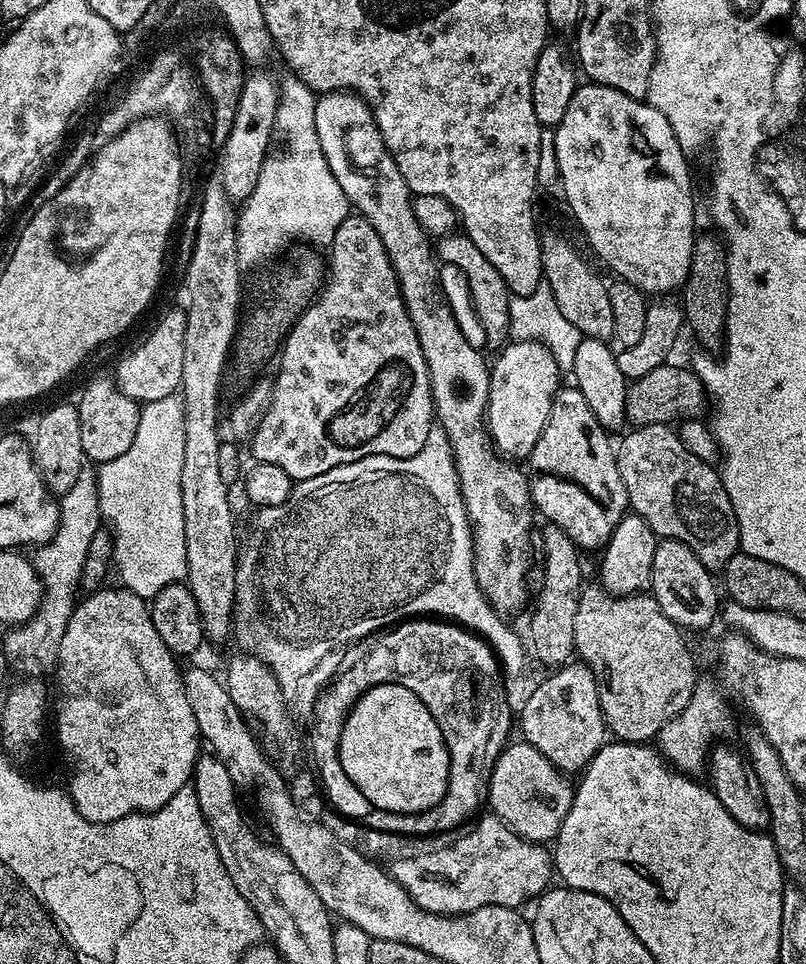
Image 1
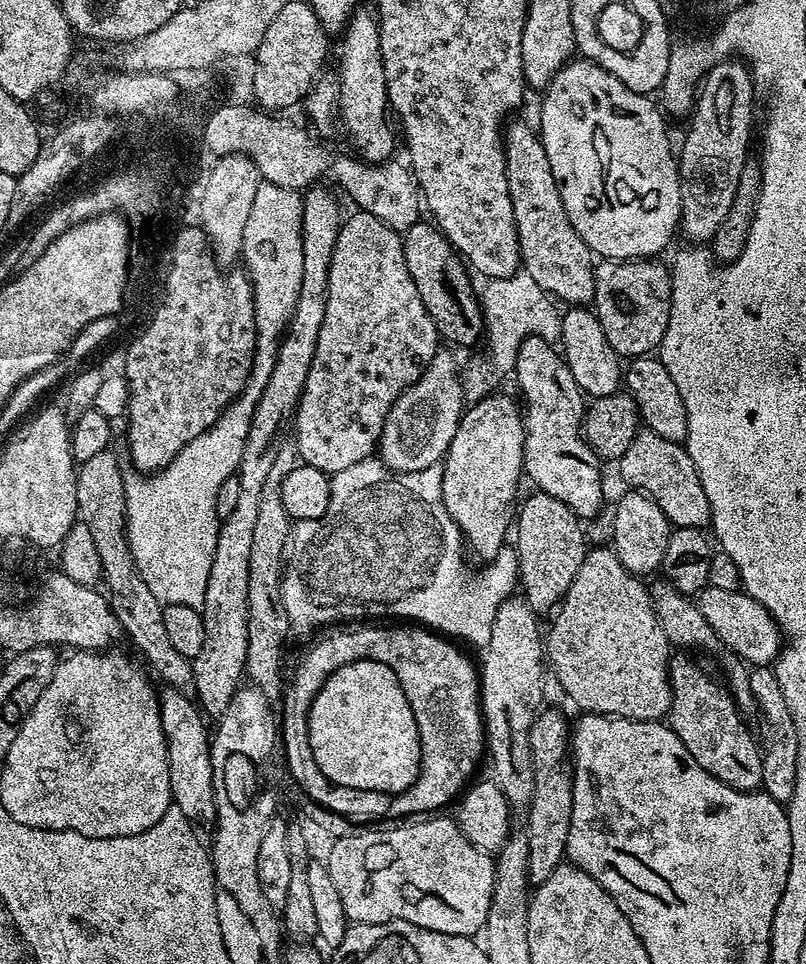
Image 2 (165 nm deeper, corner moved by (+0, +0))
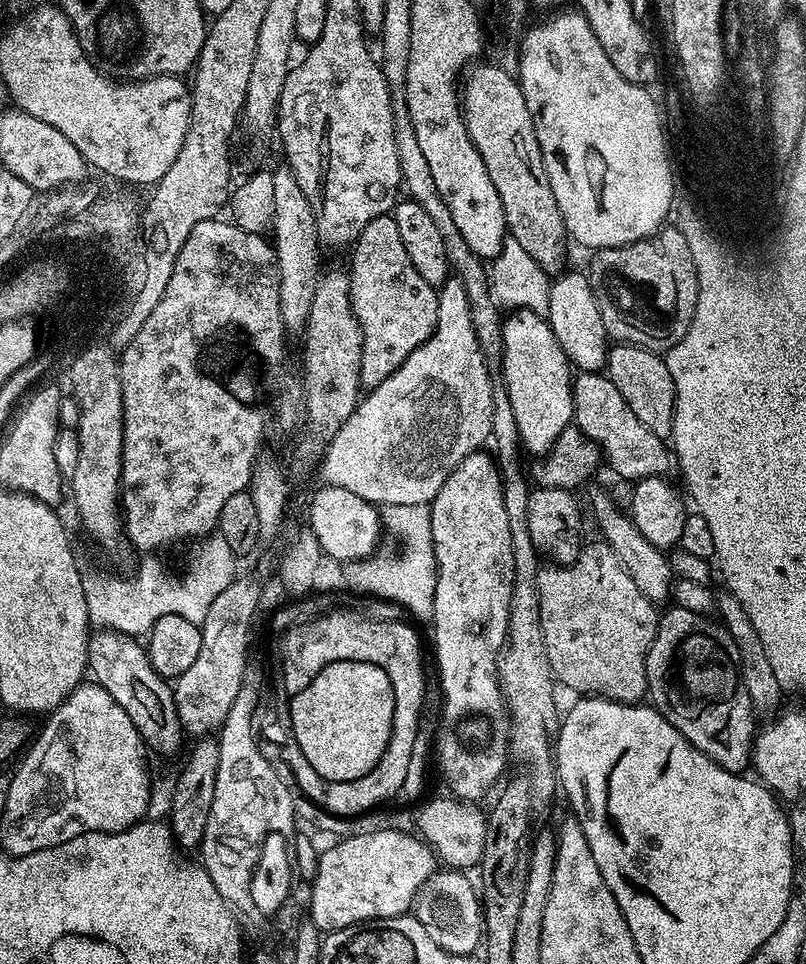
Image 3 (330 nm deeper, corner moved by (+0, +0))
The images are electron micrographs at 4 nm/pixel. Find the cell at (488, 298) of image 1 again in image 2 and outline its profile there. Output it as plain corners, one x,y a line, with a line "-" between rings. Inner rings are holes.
432,222
410,226
410,230
403,233
402,239
406,270
410,270
410,278
414,278
414,286
418,286
418,294
422,294
422,302
436,324
437,332
452,344
476,344
480,336
482,340
486,332
486,317
477,289
476,292
472,289
473,277
460,253

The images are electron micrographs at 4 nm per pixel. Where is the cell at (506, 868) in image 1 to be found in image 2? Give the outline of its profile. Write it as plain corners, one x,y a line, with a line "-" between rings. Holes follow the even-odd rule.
444,814
419,822
404,822
399,826
401,828
384,828
381,832
360,830
353,836
342,837
334,842
334,850
331,851
327,865
349,921
357,924
385,924
391,920
405,920
414,926
442,934
475,937
484,927
496,885
493,857
481,848
476,848
464,836
459,823
455,819
447,820

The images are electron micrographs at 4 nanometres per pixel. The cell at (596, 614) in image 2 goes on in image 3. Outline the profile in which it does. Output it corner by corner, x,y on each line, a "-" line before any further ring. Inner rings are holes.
603,542
588,544
580,557
565,568
541,567
536,574
536,586
540,589
542,638
553,677
588,698
617,700
620,704
641,703
648,690
646,654
654,642
658,608
634,586
614,550

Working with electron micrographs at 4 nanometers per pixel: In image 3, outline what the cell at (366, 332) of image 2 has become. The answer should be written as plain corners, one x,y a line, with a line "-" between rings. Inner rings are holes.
395,215
374,218
374,222
362,230
351,252
350,298
364,339
360,382
371,390
390,378
411,352
432,337
438,322
440,298
434,285
414,270
414,262
410,262
410,254
406,254
406,246
402,246

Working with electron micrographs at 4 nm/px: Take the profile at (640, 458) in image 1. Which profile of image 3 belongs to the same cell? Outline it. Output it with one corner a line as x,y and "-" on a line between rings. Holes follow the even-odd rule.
600,372
575,373
572,382
572,419
575,427
582,430
600,447
609,464
624,480
635,482
646,476
664,476
673,471
674,456
669,445
661,437
650,434
638,418
626,406
626,398
618,394
618,386

